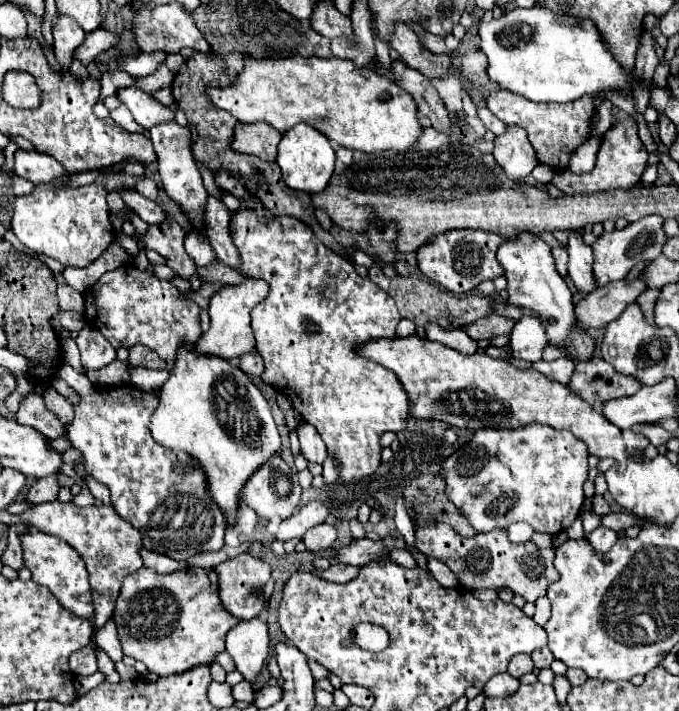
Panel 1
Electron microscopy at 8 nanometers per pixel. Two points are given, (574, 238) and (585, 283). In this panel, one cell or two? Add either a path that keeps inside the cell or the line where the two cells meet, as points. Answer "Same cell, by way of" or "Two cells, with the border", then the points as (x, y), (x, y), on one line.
Same cell, by way of (576, 261)

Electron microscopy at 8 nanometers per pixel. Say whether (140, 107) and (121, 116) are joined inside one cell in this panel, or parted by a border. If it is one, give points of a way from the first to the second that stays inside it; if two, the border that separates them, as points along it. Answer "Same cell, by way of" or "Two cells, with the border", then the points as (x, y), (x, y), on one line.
Two cells, with the border (122, 104), (125, 104), (127, 109), (130, 109), (133, 119), (147, 131)

